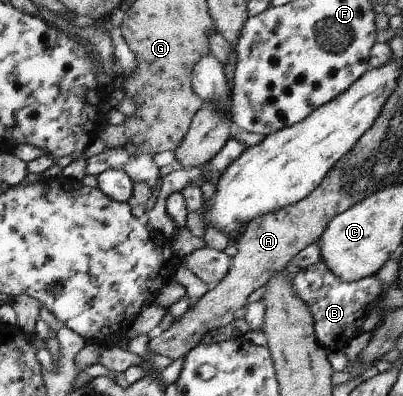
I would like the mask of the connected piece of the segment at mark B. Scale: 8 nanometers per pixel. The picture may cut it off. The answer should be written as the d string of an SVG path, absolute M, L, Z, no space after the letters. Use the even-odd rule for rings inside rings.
M321 260L314 265L299 269L299 272L293 274L291 279L291 288L295 296L309 308L309 314L313 320L314 337L327 352L342 350L353 336L362 332L361 324L368 313L367 304L381 298L383 294L381 290L386 287L377 280L376 274L355 282L343 282L337 276L333 276ZM313 268L321 276L319 282L313 282Z

